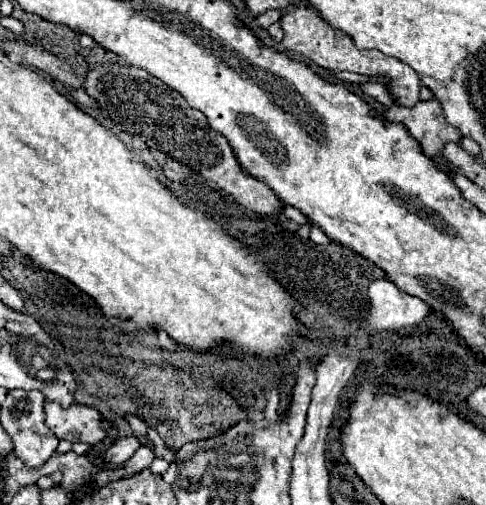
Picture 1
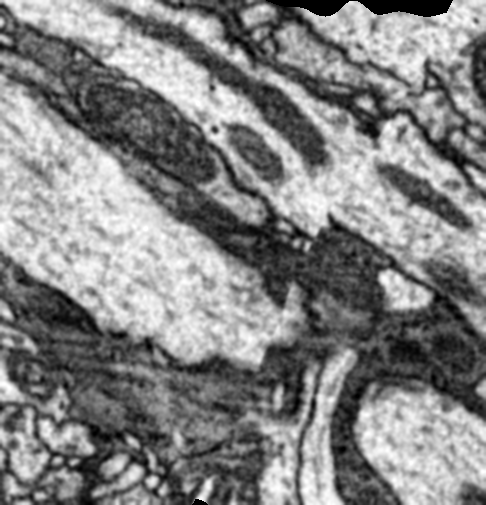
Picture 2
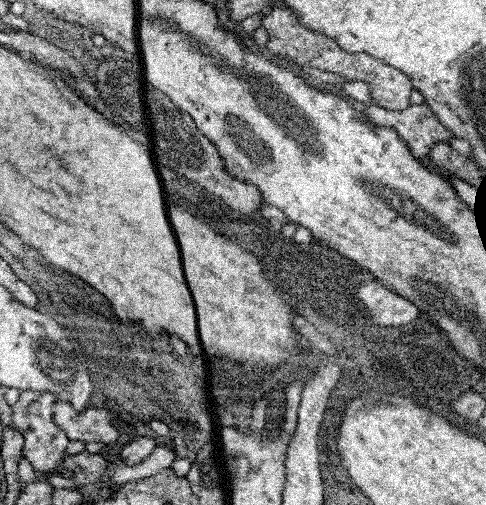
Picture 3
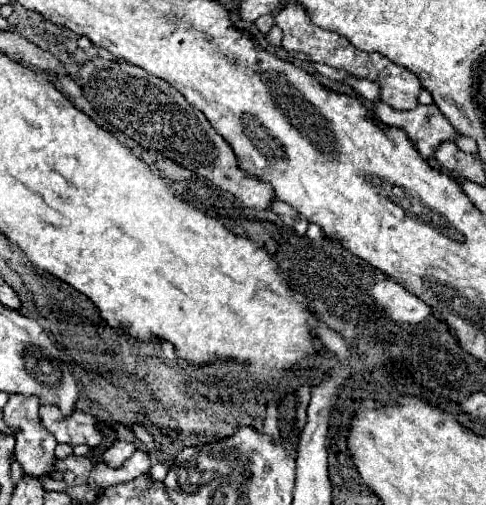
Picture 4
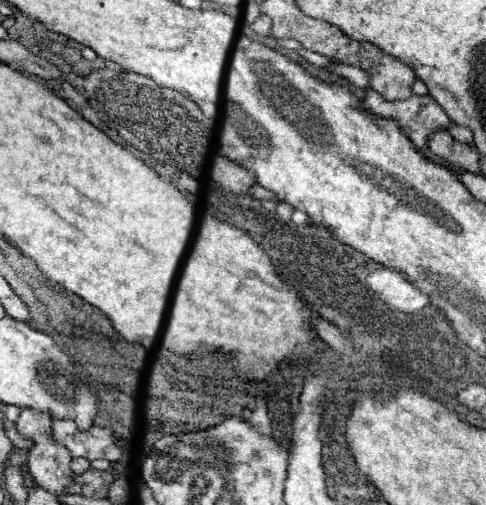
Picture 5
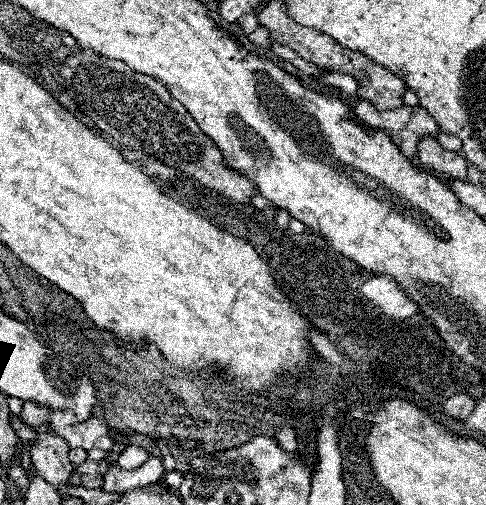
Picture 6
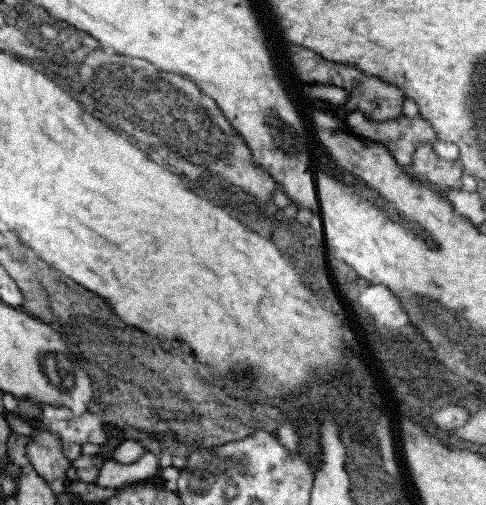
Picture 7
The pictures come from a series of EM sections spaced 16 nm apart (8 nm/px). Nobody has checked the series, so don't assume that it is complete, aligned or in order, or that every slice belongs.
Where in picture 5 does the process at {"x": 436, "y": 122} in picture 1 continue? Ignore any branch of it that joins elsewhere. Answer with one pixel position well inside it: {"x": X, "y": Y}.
{"x": 418, "y": 116}

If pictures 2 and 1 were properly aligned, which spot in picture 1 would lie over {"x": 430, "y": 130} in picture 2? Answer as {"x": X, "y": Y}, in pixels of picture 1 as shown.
{"x": 423, "y": 143}

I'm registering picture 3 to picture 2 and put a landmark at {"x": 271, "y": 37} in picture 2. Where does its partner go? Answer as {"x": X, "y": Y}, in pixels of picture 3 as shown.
{"x": 263, "y": 26}

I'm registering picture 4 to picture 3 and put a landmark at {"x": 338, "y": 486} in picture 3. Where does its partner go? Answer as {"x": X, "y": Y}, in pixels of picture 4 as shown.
{"x": 346, "y": 485}

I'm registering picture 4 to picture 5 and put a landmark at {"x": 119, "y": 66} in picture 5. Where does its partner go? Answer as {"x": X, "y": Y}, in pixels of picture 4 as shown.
{"x": 111, "y": 55}

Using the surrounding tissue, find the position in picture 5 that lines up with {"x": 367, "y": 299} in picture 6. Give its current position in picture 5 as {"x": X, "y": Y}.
{"x": 376, "y": 291}

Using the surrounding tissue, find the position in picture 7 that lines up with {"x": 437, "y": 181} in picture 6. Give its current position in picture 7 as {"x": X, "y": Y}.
{"x": 432, "y": 191}

